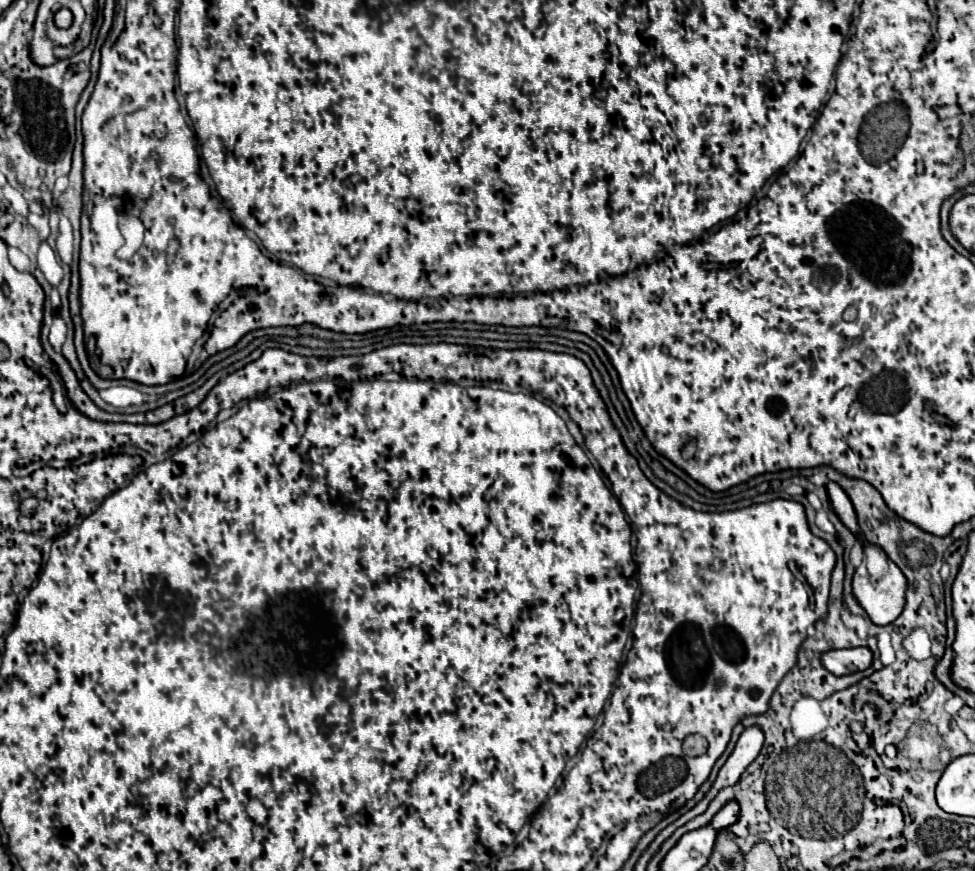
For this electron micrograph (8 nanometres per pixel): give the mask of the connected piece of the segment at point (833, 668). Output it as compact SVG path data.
M866 646L828 650L822 654L822 664L836 676L852 674L856 670L866 670L872 664L872 652Z

